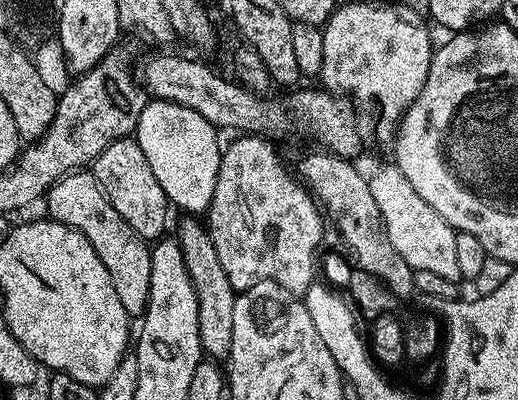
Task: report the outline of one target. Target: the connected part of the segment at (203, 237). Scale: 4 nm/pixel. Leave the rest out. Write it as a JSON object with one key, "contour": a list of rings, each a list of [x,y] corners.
{"contour":[[[181,217],[180,227],[174,231],[174,237],[180,243],[182,256],[186,260],[186,270],[190,272],[190,280],[194,284],[194,290],[198,296],[198,322],[200,332],[200,348],[205,355],[216,360],[227,359],[230,352],[230,344],[234,340],[234,300],[238,291],[230,284],[222,263],[218,260],[218,252],[214,252],[214,240],[208,234],[208,227],[199,217]]]}

